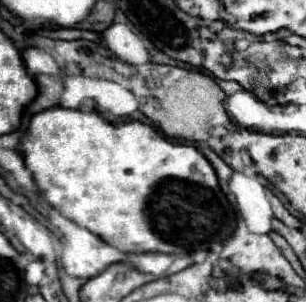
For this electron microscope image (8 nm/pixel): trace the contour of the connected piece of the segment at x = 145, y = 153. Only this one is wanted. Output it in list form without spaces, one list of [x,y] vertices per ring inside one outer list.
[[[49,108],[31,118],[21,142],[21,156],[41,196],[53,208],[121,252],[189,254],[209,250],[211,244],[227,240],[235,228],[235,212],[221,192],[215,170],[207,158],[193,146],[165,140],[149,124],[137,120],[113,124],[99,112]]]

